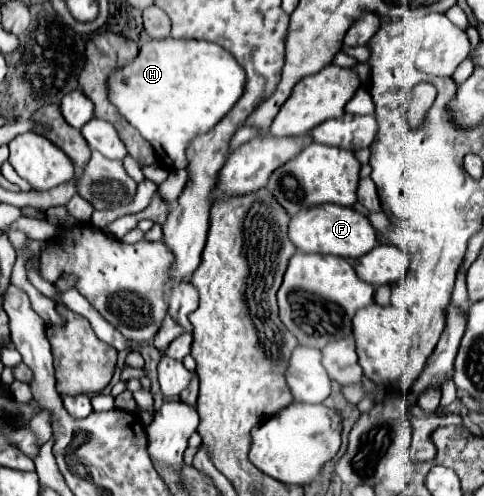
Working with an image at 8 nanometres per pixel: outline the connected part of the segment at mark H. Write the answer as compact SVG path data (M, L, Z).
M168 37L144 43L130 65L112 73L110 101L154 147L158 161L174 171L188 165L186 149L190 141L214 129L238 103L244 87L244 69L230 51L210 41Z

